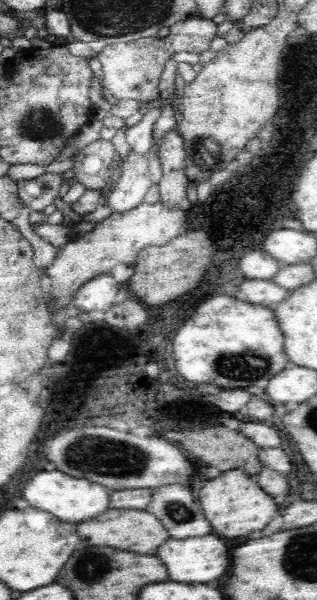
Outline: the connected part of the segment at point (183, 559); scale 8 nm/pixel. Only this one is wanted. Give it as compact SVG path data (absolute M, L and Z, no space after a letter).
M203 536L203 538L189 538L189 540L167 540L163 546L155 552L161 563L167 567L168 580L179 582L211 582L221 578L231 564L229 548L223 538L217 536Z

